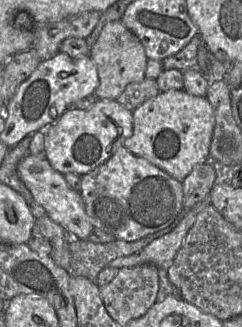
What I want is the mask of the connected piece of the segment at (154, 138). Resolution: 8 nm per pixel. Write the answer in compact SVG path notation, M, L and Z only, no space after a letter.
M184 89L161 91L132 112L133 134L123 145L133 154L145 158L181 182L196 165L209 160L215 116L206 96L195 96Z

